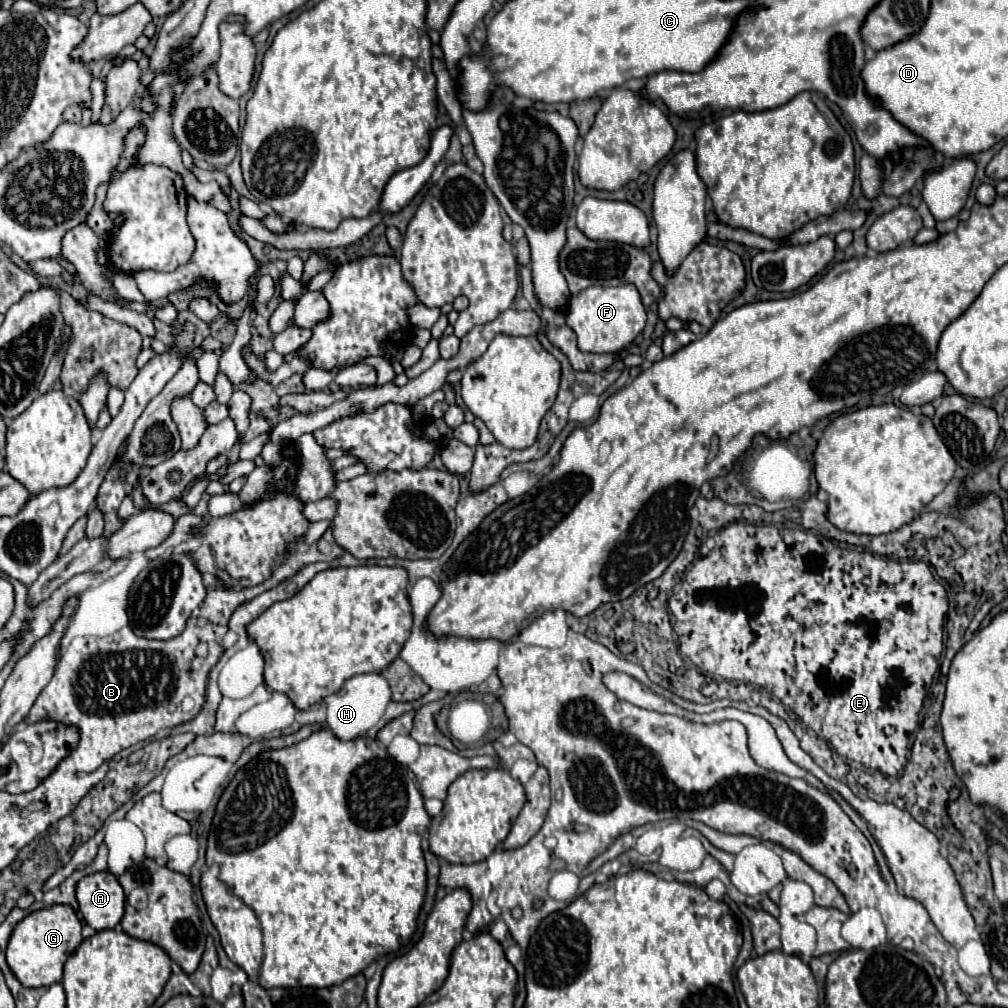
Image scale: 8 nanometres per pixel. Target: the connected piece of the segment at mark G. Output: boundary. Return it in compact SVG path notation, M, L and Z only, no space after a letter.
M50 906L38 912L28 914L24 920L20 920L12 932L6 960L14 976L20 980L22 986L30 988L42 988L52 986L62 980L62 966L72 950L76 950L82 942L82 924L76 916L76 912L66 906Z

